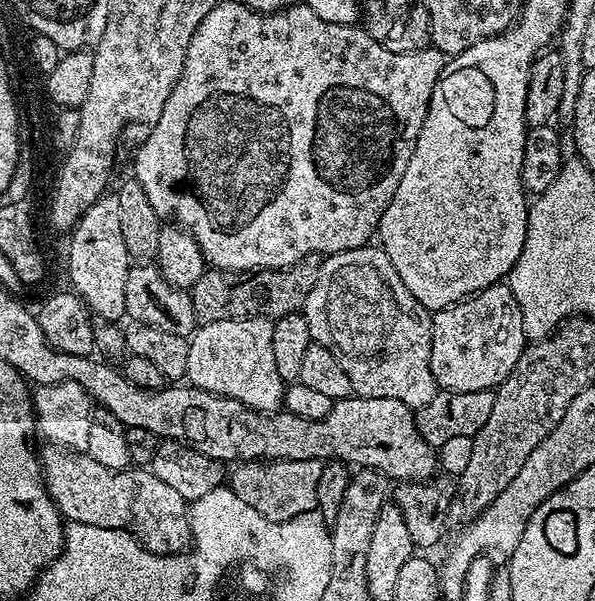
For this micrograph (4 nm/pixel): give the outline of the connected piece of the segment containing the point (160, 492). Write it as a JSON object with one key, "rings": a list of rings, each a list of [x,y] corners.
{"rings":[[[49,450],[43,456],[43,479],[53,505],[61,511],[66,521],[87,526],[119,528],[127,532],[142,548],[160,556],[172,556],[186,551],[191,540],[191,508],[184,498],[171,490],[165,482],[159,482],[152,471],[141,466],[130,466],[123,469],[99,466],[81,450]]]}

